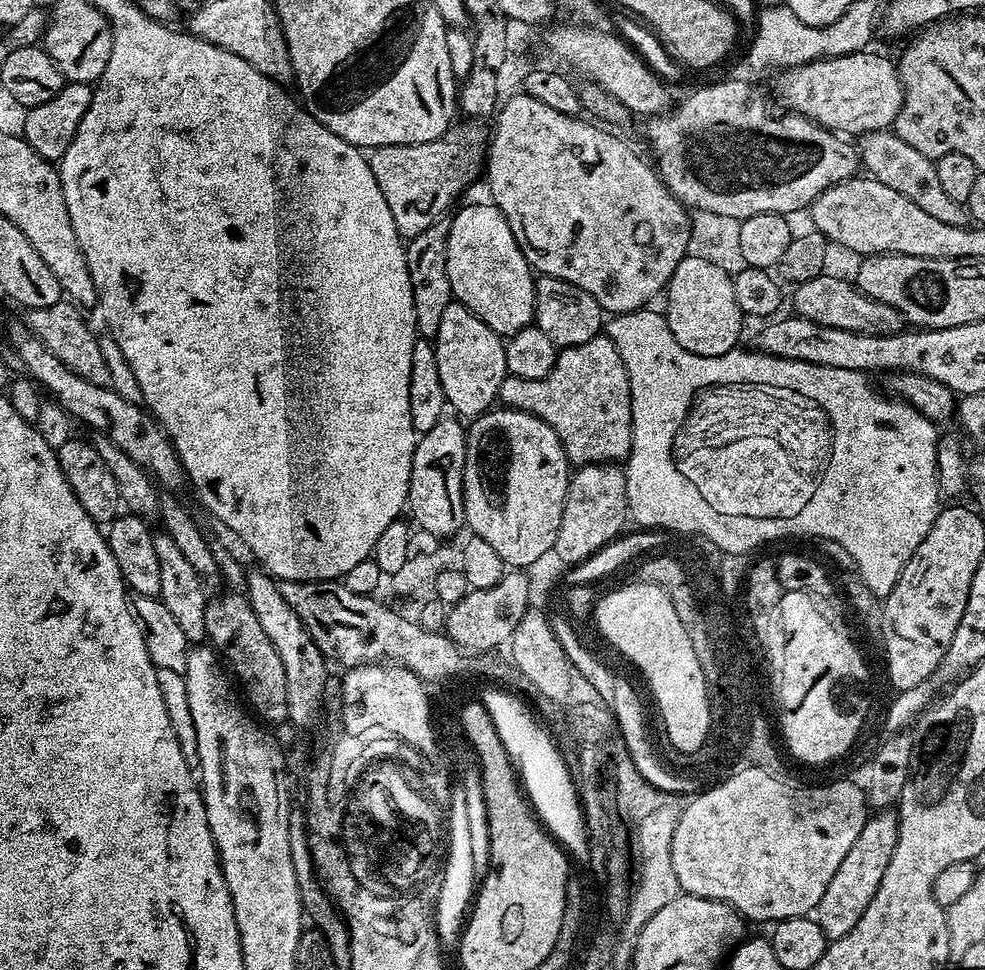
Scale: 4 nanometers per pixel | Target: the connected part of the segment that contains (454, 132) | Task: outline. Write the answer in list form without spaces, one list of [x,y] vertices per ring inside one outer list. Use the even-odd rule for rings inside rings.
[[[460,122],[453,123],[448,131],[443,132],[438,138],[434,138],[430,142],[422,142],[421,144],[391,144],[390,146],[382,146],[381,148],[371,149],[368,156],[368,165],[374,174],[374,182],[378,182],[378,190],[382,190],[382,198],[386,198],[386,206],[390,206],[390,214],[394,214],[394,226],[400,231],[401,237],[411,238],[422,234],[422,230],[426,230],[426,226],[430,226],[434,221],[441,219],[445,215],[444,211],[448,207],[451,209],[457,203],[456,199],[464,192],[464,187],[475,178],[476,175],[481,175],[482,169],[486,164],[486,132],[479,128],[479,123],[464,122],[468,124],[460,124]]]

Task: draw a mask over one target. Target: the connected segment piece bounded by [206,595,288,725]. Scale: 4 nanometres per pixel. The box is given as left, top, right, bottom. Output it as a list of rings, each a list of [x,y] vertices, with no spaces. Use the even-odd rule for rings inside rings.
[[[243,595],[224,596],[217,604],[216,601],[209,603],[206,610],[206,630],[211,647],[222,657],[235,683],[244,687],[243,699],[247,707],[261,721],[269,720],[264,721],[269,725],[285,723],[288,720],[286,670],[282,670],[282,658],[278,658],[278,650],[274,650],[274,642],[266,638],[266,630],[258,626],[258,618],[247,599]]]

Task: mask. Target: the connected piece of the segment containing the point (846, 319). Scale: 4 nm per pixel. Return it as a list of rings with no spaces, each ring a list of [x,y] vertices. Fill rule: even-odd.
[[[820,275],[795,285],[793,292],[796,292],[792,296],[792,304],[796,307],[793,308],[795,315],[804,316],[822,326],[834,326],[838,330],[875,336],[889,336],[905,331],[906,321],[898,314],[898,310],[894,310],[894,306],[886,306],[886,302],[870,298],[847,279]]]

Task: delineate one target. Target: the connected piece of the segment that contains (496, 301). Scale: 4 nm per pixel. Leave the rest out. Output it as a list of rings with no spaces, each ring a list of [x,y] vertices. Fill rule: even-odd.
[[[485,202],[485,204],[468,204],[465,208],[459,208],[455,209],[455,212],[457,211],[456,217],[451,217],[448,220],[448,237],[446,238],[446,278],[450,278],[452,295],[459,303],[465,304],[474,315],[482,318],[482,322],[486,322],[486,326],[490,326],[490,330],[494,330],[502,338],[507,338],[518,330],[529,327],[536,319],[536,276],[534,275],[534,269],[528,263],[528,259],[522,254],[522,250],[510,230],[510,222],[506,222],[502,210],[498,210],[495,204]]]

